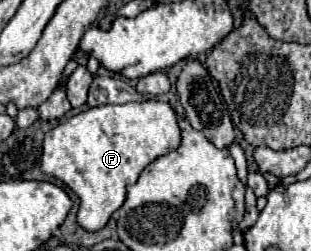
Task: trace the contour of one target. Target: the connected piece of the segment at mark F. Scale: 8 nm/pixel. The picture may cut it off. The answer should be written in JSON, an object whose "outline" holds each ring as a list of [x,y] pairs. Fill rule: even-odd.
{"outline":[[[145,99],[139,103],[127,103],[127,105],[103,105],[103,107],[85,109],[79,115],[73,115],[65,123],[59,123],[57,127],[45,133],[41,169],[47,175],[61,179],[65,185],[69,185],[79,195],[81,199],[81,207],[77,213],[79,225],[87,231],[99,231],[107,225],[109,217],[123,205],[125,187],[135,183],[139,173],[153,159],[175,151],[179,145],[181,145],[179,119],[169,101]]]}

